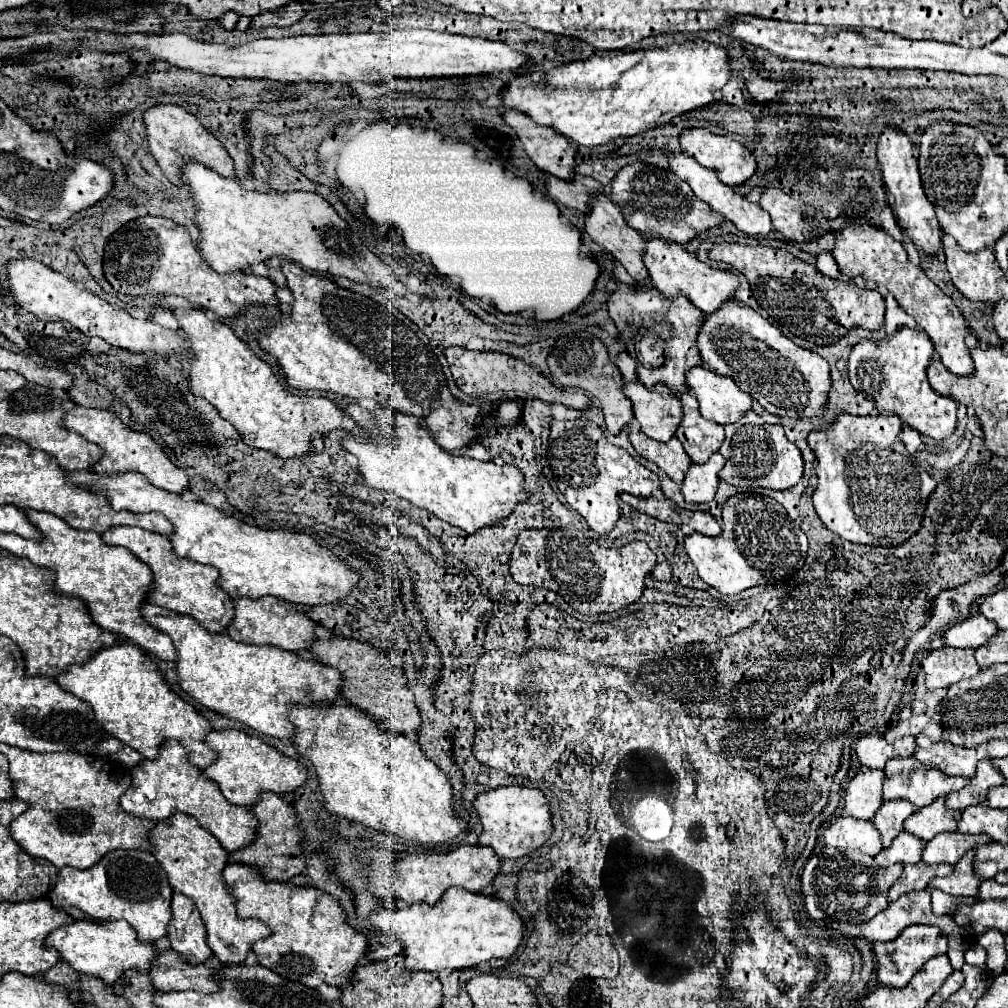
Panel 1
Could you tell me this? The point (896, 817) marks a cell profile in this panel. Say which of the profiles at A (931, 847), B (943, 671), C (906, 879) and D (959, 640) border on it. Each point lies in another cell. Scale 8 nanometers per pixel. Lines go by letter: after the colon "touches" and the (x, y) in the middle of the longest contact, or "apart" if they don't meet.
A: apart
B: apart
C: apart
D: apart

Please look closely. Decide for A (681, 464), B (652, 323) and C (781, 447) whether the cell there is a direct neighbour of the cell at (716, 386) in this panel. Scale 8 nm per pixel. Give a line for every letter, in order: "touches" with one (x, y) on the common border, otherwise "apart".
A: apart
B: touches (686, 373)
C: touches (738, 418)

